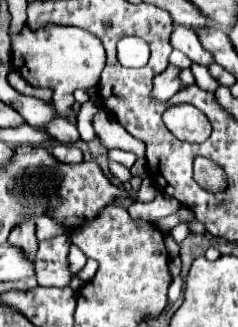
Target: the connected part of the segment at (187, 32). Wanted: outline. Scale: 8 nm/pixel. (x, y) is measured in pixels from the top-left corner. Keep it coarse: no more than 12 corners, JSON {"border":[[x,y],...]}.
{"border":[[175,26],[171,46],[209,66],[212,54],[199,44],[191,28]]}

